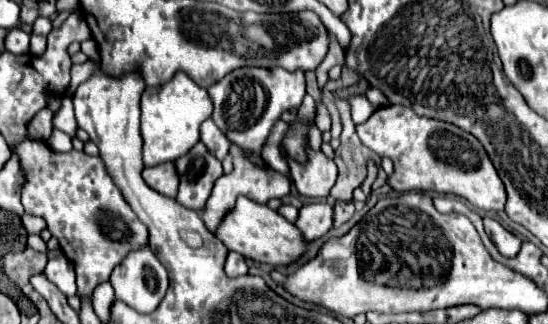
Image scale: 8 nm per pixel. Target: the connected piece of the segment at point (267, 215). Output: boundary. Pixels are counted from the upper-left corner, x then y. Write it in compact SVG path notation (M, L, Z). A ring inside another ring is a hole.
M243 196L237 200L235 212L223 218L217 238L229 250L235 250L245 258L257 260L261 264L271 264L271 266L289 266L307 252L307 242L303 240L303 234L295 224L287 222L279 212L271 210L269 206L255 204L253 200L247 200Z

